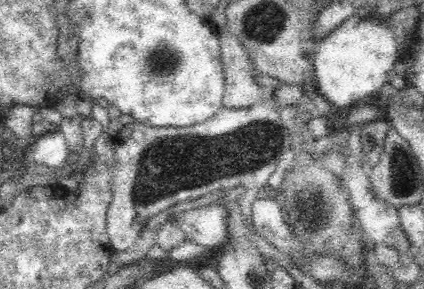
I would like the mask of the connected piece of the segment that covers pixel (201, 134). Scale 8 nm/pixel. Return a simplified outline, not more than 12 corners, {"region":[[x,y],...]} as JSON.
{"region":[[220,107],[194,127],[132,121],[114,139],[108,237],[246,189],[292,151],[280,107]]}

